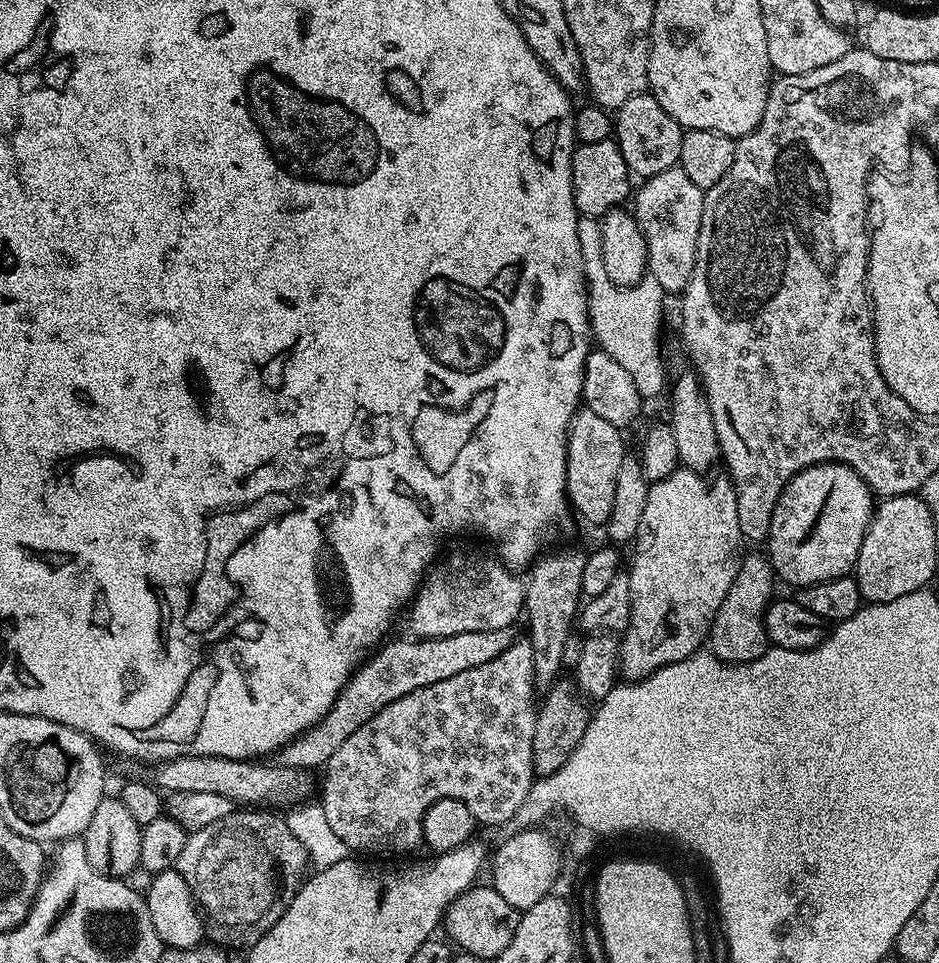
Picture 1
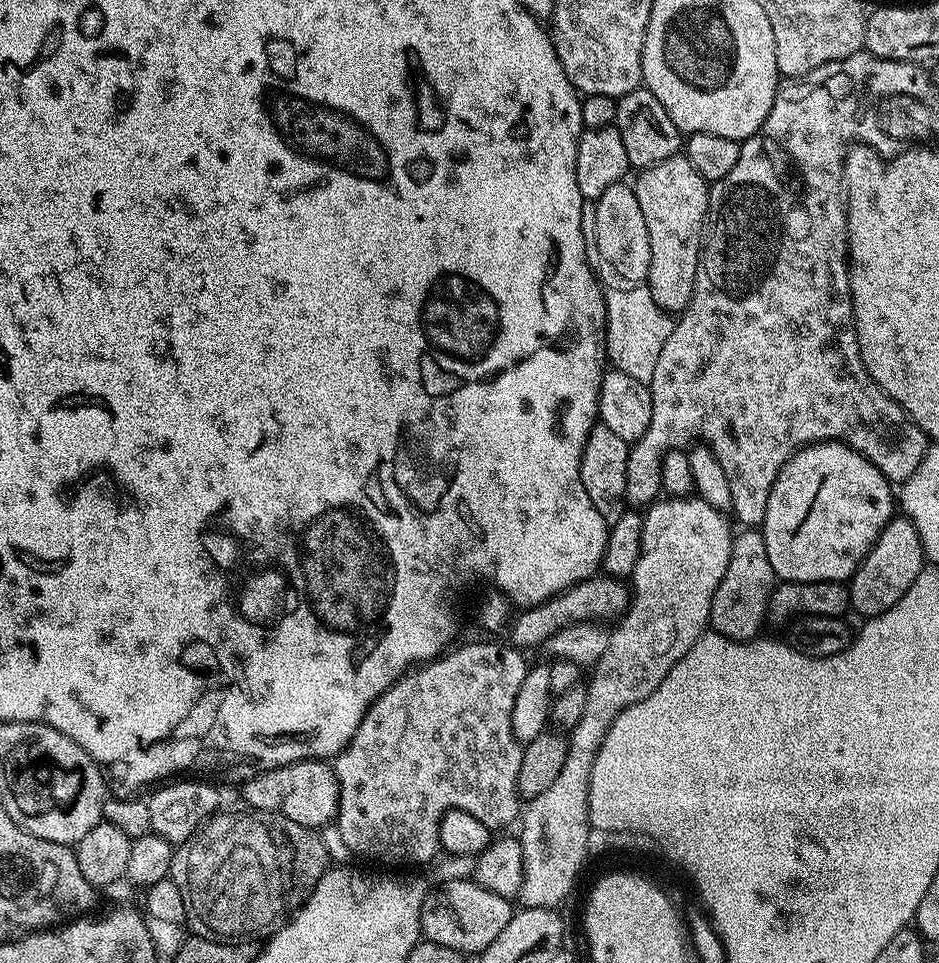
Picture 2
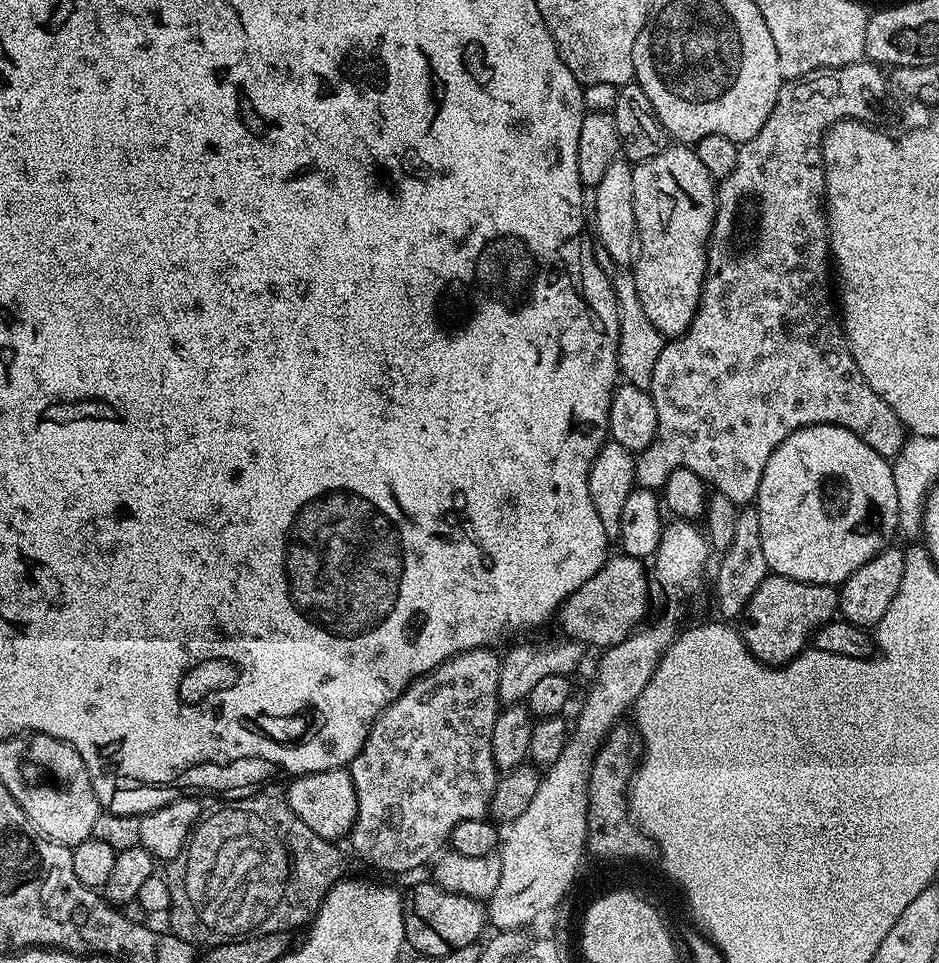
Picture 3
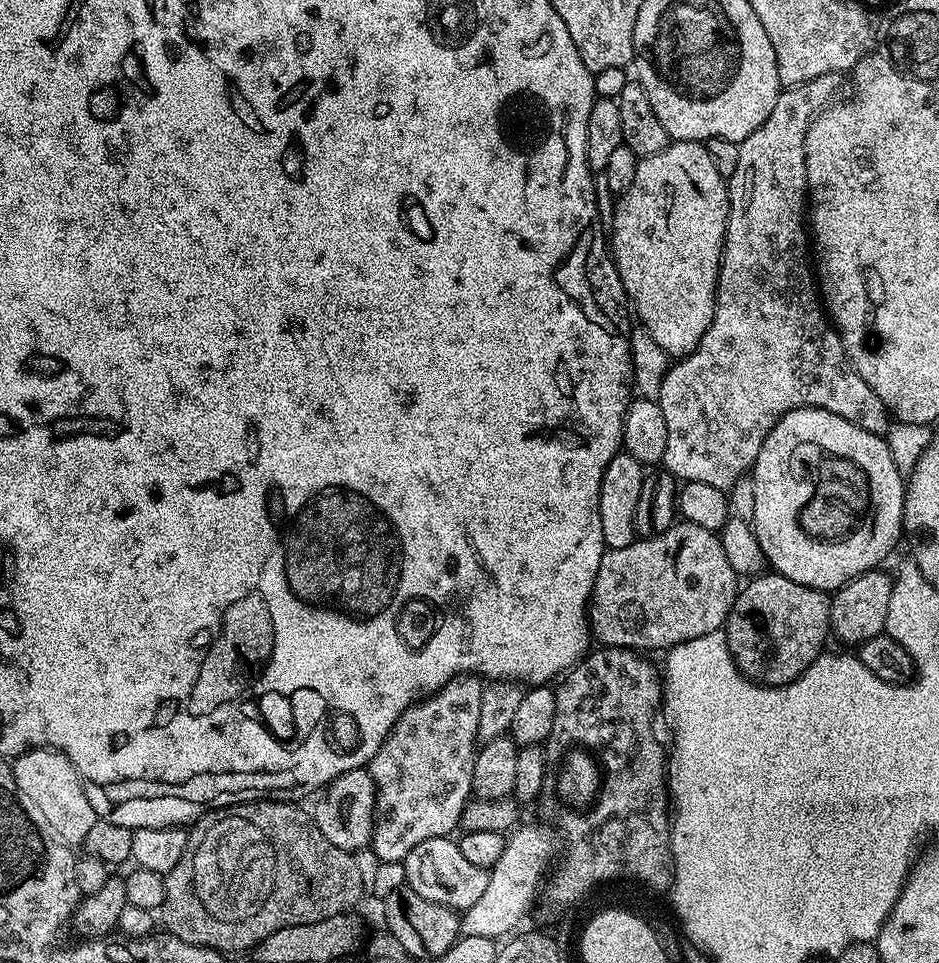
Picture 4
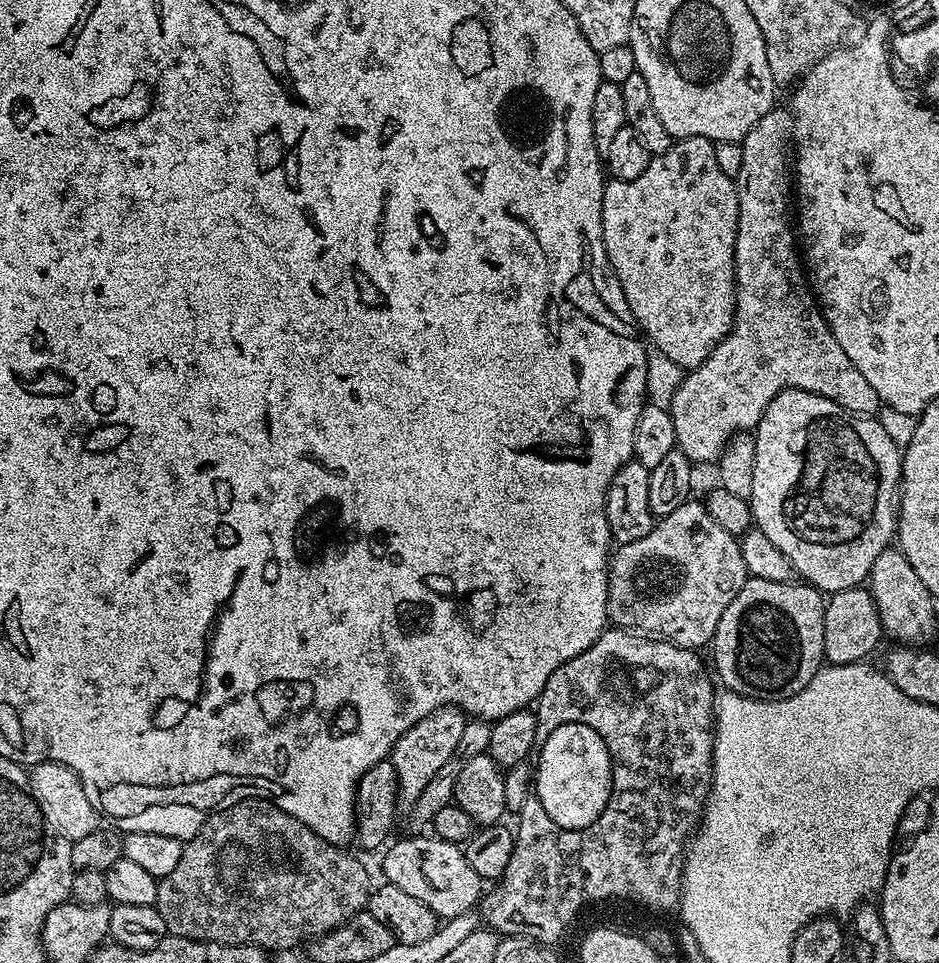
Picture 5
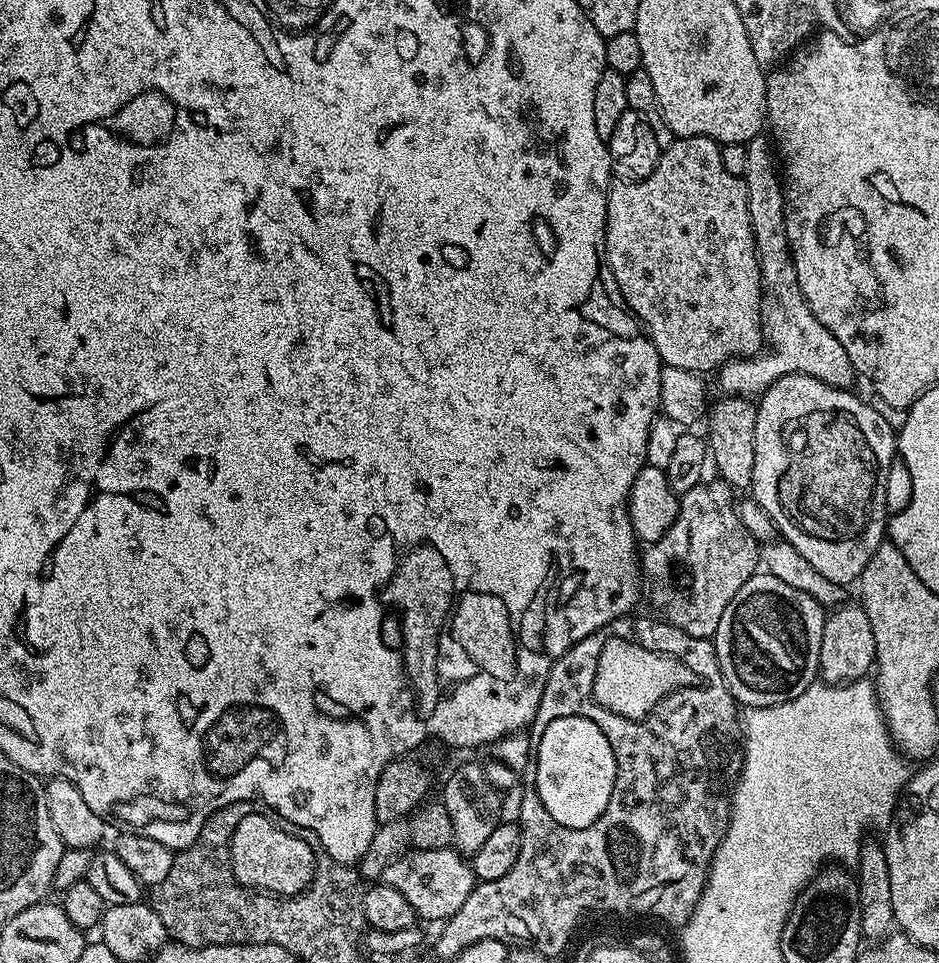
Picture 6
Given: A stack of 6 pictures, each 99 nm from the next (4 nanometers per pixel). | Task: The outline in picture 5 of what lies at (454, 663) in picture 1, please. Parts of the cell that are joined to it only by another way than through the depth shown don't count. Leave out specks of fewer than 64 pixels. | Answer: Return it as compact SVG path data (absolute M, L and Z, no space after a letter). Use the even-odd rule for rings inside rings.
M687 502L678 506L669 516L659 517L653 523L650 534L646 534L646 538L638 538L638 542L619 545L611 553L608 561L608 618L617 628L627 628L641 634L651 634L661 640L668 640L680 648L700 650L703 644L704 647L711 645L714 630L718 630L718 621L722 619L722 614L726 614L726 606L730 606L730 602L734 602L738 590L742 590L742 586L749 578L746 562L742 562L739 539L726 530L722 530L722 526L718 526L718 522L714 522L714 518L710 518L710 514L704 509L703 503Z

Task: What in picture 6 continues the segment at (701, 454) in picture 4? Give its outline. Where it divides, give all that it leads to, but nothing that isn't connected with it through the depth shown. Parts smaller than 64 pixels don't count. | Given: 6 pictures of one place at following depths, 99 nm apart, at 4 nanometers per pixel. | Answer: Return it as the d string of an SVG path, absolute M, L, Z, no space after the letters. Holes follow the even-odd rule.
M764 134L754 137L747 145L746 174L742 179L746 186L746 202L750 206L750 226L754 230L760 282L764 290L762 323L766 343L752 356L728 360L719 368L721 393L756 398L786 374L806 374L835 388L851 389L852 383L858 380L856 369L846 350L842 350L842 342L838 342L838 338L814 318L798 286L798 274L786 238L784 185L778 171L777 153Z

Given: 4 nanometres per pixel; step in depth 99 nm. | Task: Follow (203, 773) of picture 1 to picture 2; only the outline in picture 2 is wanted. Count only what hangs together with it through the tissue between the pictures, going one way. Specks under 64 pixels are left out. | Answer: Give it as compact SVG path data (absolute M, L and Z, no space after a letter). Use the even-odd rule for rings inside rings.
M299 760L281 768L266 768L252 775L256 776L250 777L244 784L243 803L247 807L257 808L263 812L281 812L286 818L290 818L290 822L298 822L313 830L323 829L335 821L340 810L340 787L335 767L331 763L322 760Z

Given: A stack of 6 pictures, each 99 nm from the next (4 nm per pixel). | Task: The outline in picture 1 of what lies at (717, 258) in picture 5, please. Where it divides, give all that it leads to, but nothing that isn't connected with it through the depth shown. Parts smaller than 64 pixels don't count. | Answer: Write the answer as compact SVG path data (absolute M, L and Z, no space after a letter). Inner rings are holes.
M678 166L649 176L641 184L644 185L641 188L639 185L634 192L634 215L648 251L647 275L658 278L658 286L662 286L665 294L683 293L684 287L690 282L690 274L694 274L705 189L694 186L694 182L690 182L690 178L686 178Z

